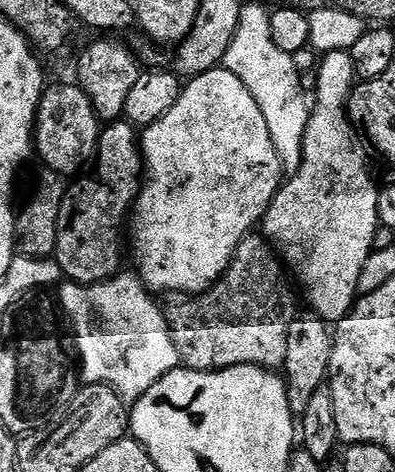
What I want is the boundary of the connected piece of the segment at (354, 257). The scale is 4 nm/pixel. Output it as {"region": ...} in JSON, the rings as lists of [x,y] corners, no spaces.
{"region":[[[347,56],[322,57],[316,68],[315,78],[317,78],[317,103],[315,103],[315,101],[312,103],[309,123],[306,126],[306,132],[303,136],[301,167],[296,175],[290,177],[288,181],[282,185],[281,189],[278,190],[277,195],[273,198],[272,204],[267,208],[267,212],[263,219],[263,227],[265,226],[263,234],[271,243],[274,251],[279,255],[282,263],[284,263],[284,265],[291,271],[291,274],[291,269],[293,269],[294,275],[292,274],[292,277],[294,279],[297,277],[298,280],[301,281],[301,286],[305,289],[305,298],[309,301],[308,309],[316,314],[318,318],[323,318],[330,324],[336,324],[340,322],[341,319],[346,318],[346,316],[349,315],[350,310],[353,309],[354,301],[358,297],[357,285],[359,284],[359,272],[363,272],[363,263],[367,260],[367,256],[374,251],[373,241],[375,240],[375,232],[379,225],[377,221],[377,191],[379,186],[378,183],[373,183],[373,178],[369,175],[371,166],[367,161],[366,155],[364,158],[364,156],[357,151],[358,139],[355,137],[353,125],[349,122],[349,116],[347,113],[349,92],[355,85],[355,75],[351,60]]]}

